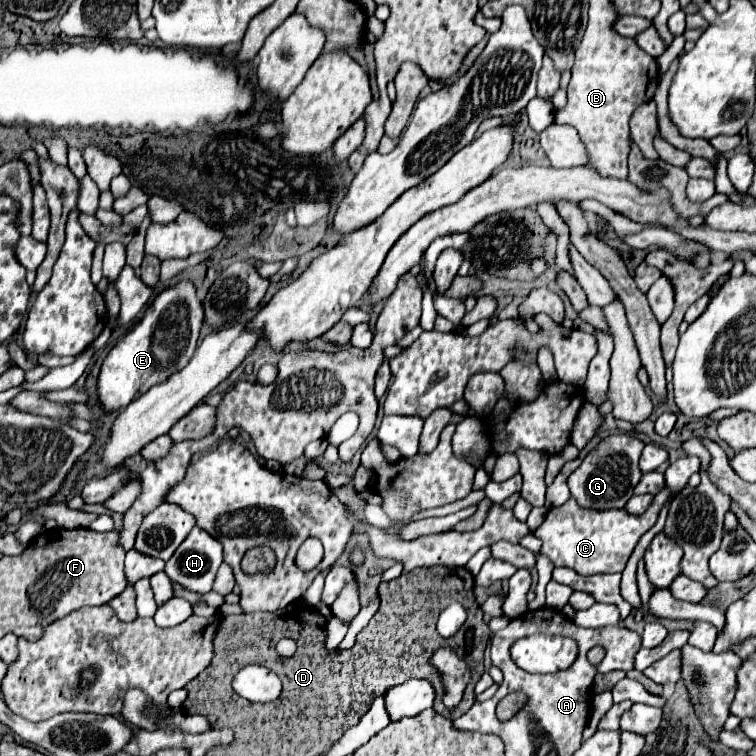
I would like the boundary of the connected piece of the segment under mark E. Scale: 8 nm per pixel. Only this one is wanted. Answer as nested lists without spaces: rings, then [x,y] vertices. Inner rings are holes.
[[[184,280],[160,292],[144,312],[142,320],[108,352],[96,384],[100,408],[106,414],[118,412],[152,386],[164,384],[164,380],[184,368],[194,354],[202,320],[202,302],[198,300],[192,282]]]

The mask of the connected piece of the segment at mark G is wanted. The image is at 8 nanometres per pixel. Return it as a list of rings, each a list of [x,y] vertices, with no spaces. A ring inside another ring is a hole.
[[[616,434],[616,436],[604,438],[582,460],[582,464],[568,476],[570,494],[584,508],[596,508],[596,510],[624,508],[624,504],[632,498],[634,486],[638,484],[642,476],[638,468],[638,458],[640,458],[642,448],[644,448],[644,442],[628,434]]]

